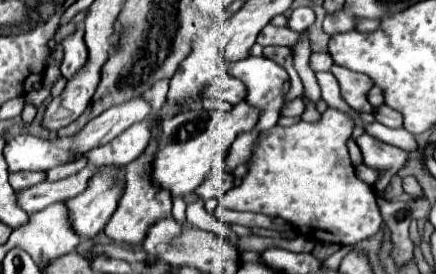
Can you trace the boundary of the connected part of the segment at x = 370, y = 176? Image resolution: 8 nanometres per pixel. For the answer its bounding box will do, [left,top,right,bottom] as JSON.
[356,164,380,184]

